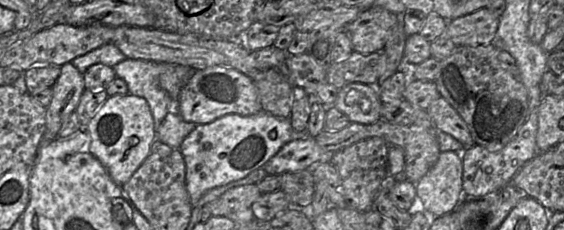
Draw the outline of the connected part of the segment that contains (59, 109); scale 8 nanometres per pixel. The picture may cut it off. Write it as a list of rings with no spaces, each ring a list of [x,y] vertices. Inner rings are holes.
[[[71,62],[61,67],[61,73],[52,87],[52,101],[47,109],[45,138],[48,144],[58,138],[64,121],[73,113],[85,91],[84,74]]]

